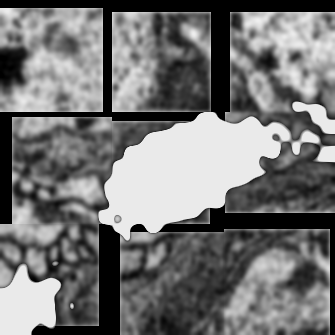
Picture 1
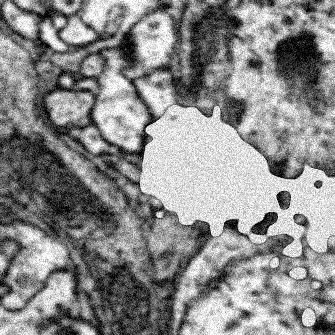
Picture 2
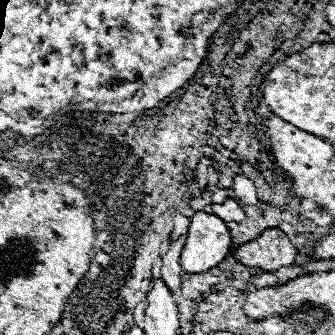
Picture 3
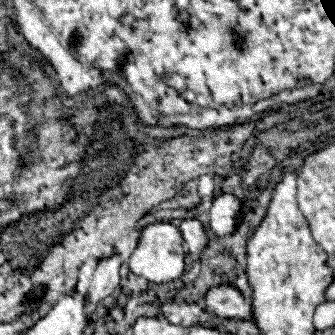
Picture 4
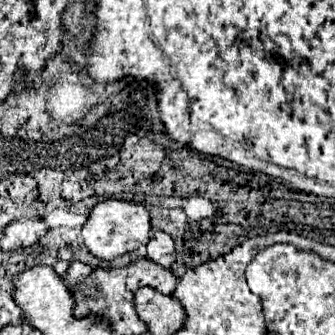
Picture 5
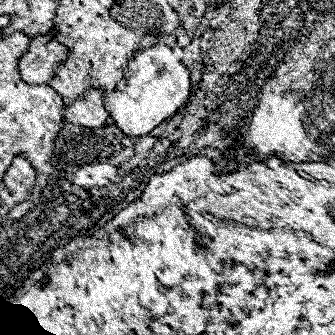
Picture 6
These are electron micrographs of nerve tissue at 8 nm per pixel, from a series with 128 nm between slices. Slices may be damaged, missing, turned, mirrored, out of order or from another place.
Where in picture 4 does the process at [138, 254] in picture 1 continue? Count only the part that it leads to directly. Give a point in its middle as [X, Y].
[223, 300]

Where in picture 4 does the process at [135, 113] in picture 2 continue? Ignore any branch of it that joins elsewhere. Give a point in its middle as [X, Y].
[160, 254]

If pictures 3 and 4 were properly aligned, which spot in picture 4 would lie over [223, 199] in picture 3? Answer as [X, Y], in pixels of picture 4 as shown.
[189, 222]

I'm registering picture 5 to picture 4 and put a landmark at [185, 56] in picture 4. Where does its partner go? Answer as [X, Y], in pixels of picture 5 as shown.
[244, 84]

